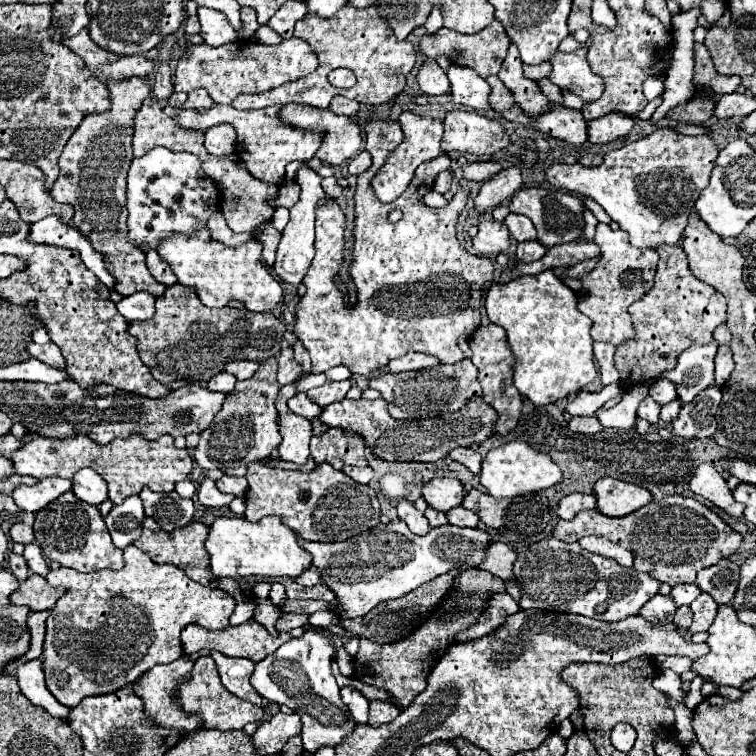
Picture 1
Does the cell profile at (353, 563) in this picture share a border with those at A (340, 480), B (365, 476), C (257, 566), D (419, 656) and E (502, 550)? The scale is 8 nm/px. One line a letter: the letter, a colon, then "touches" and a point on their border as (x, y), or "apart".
A: touches (339, 540)
B: apart
C: touches (306, 550)
D: touches (469, 567)
E: touches (485, 554)

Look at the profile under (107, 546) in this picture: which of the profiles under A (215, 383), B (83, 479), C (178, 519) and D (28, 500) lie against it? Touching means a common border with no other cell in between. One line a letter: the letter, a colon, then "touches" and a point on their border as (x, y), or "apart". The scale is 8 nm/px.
A: apart
B: touches (82, 500)
C: apart
D: touches (53, 500)

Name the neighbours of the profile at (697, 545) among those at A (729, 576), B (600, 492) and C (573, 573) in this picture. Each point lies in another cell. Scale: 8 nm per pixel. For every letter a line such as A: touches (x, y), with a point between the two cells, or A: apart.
A: touches (709, 566)
B: touches (621, 515)
C: touches (647, 573)

